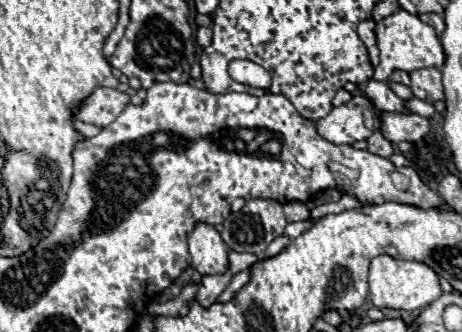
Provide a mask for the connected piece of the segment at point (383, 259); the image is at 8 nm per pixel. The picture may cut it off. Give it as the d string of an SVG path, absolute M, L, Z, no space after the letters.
M388 254L376 256L370 264L370 300L376 308L394 308L394 310L418 310L440 298L442 288L438 284L438 274L424 262L402 260Z

